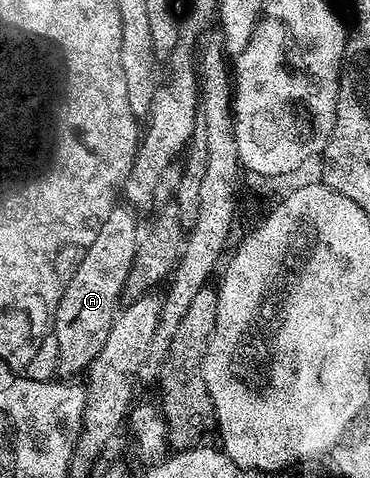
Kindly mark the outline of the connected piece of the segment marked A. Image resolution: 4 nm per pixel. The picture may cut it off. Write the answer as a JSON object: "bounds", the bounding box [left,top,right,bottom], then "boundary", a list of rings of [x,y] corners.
{"bounds":[51,207,139,374],"boundary":[[[114,207],[111,215],[107,215],[107,223],[103,223],[99,235],[95,235],[95,243],[87,247],[87,255],[78,260],[75,275],[71,275],[71,283],[67,283],[63,299],[59,299],[51,336],[59,339],[59,369],[62,374],[84,374],[88,370],[99,351],[103,351],[103,343],[107,343],[107,335],[111,332],[111,323],[117,318],[122,304],[121,292],[126,292],[129,283],[139,232],[138,214],[132,208],[121,208]]]}

